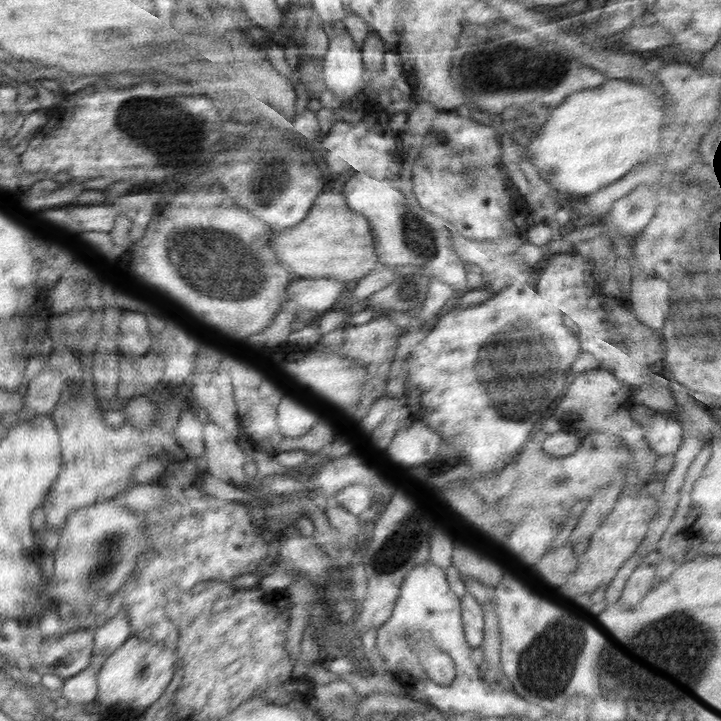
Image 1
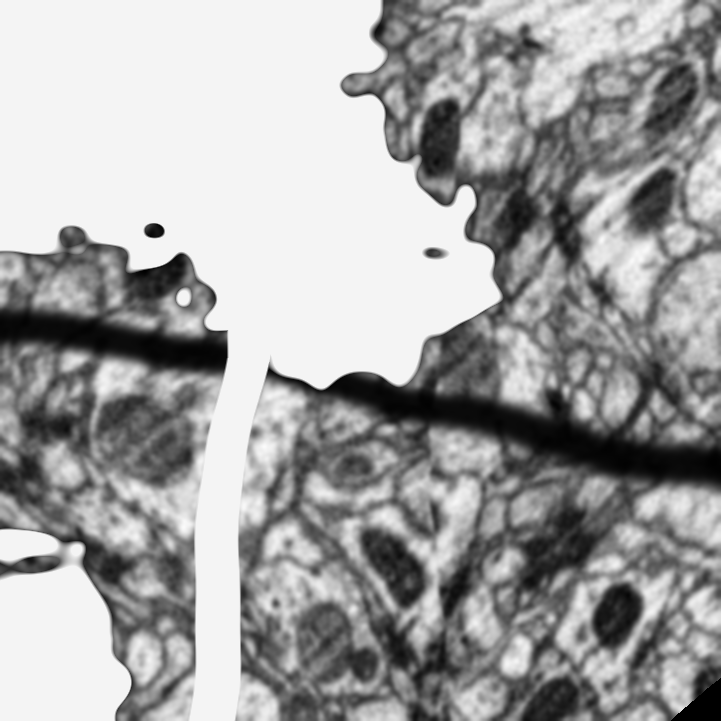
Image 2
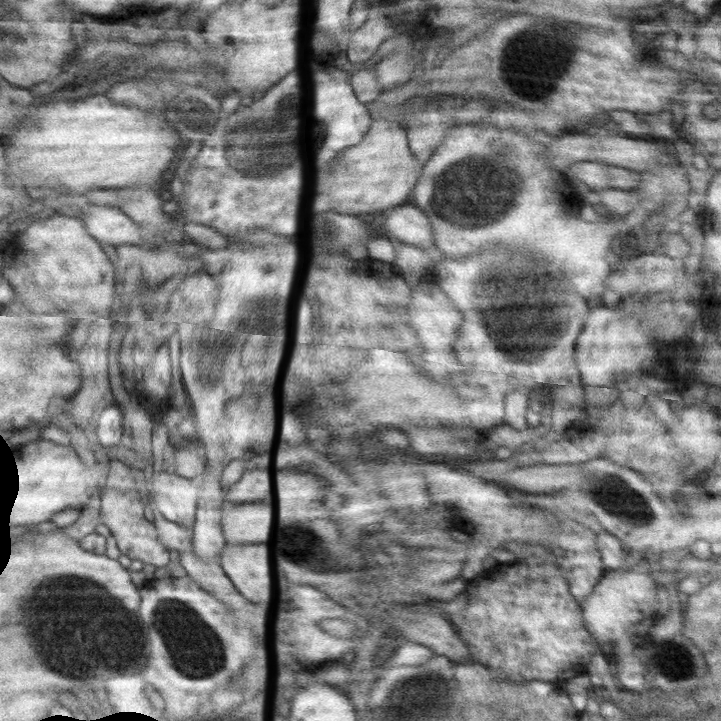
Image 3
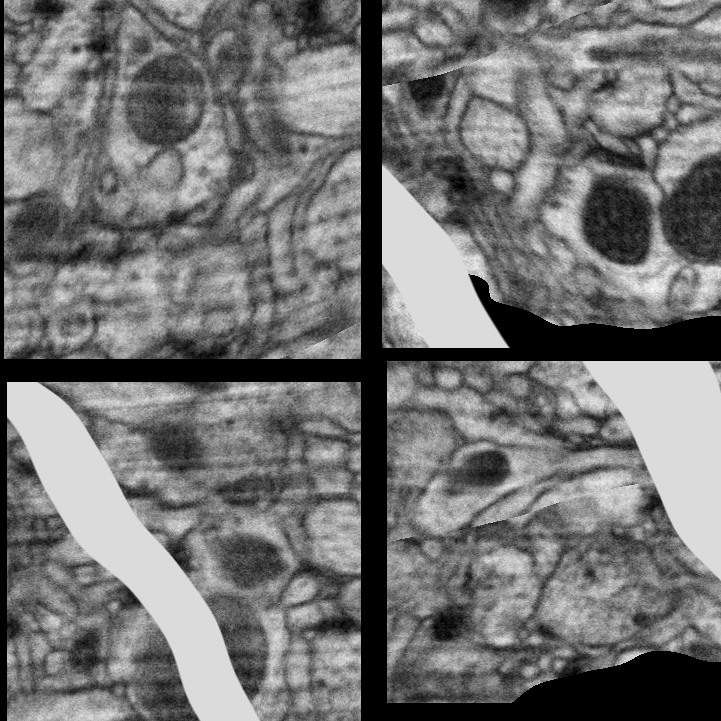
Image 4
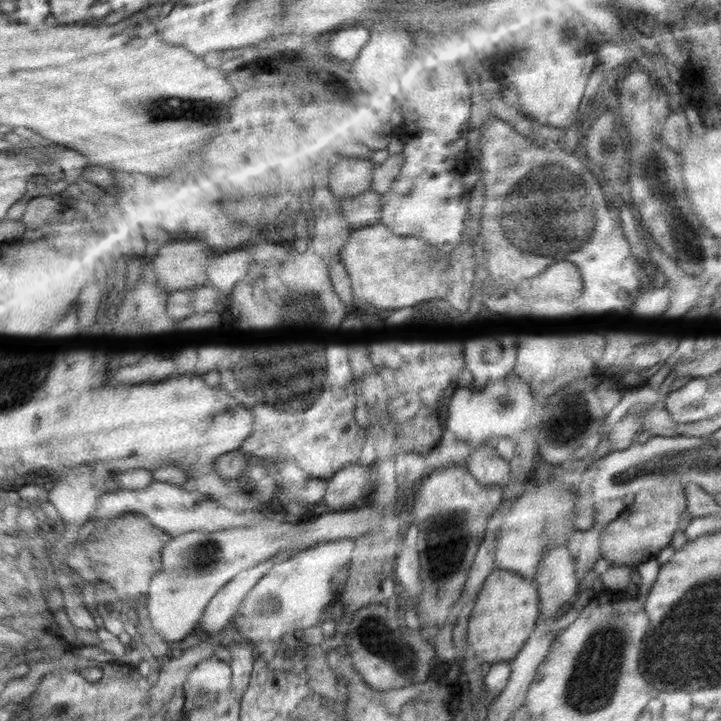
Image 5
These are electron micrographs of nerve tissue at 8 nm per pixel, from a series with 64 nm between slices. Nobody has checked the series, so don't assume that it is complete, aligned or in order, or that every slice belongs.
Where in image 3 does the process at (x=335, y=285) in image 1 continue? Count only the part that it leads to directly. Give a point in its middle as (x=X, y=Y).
(x=412, y=227)

